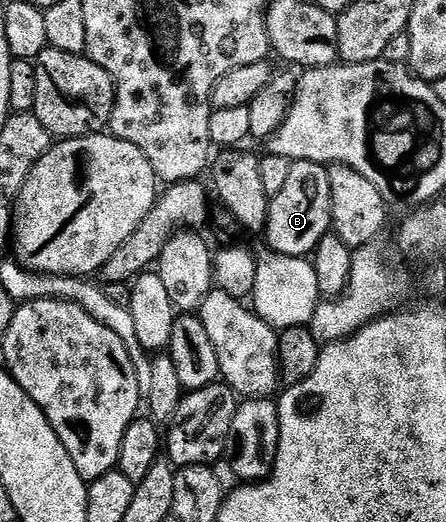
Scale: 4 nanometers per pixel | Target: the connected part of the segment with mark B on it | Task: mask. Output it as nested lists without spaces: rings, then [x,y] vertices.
[[[293,161],[289,171],[289,180],[281,191],[270,198],[267,207],[267,227],[265,238],[271,246],[270,252],[294,257],[307,257],[314,254],[325,234],[332,232],[331,224],[331,183],[327,174],[328,166],[318,165],[316,161]]]

